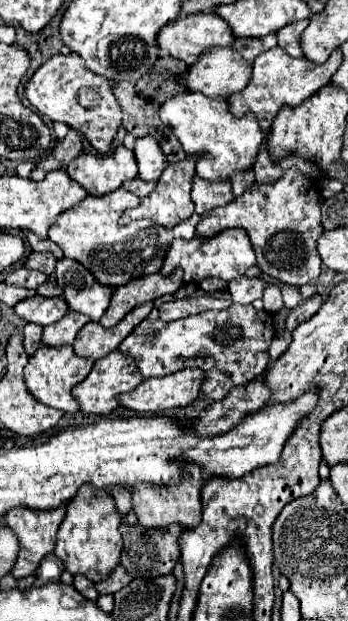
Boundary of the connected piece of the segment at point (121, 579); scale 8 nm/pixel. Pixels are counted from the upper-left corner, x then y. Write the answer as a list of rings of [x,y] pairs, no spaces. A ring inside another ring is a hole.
[[[119,565],[119,567],[115,567],[115,571],[111,571],[111,575],[109,575],[107,579],[95,583],[95,587],[97,587],[97,591],[99,591],[101,595],[113,595],[113,593],[117,593],[121,587],[129,585],[131,579],[133,579],[133,577],[125,571],[125,567]]]

